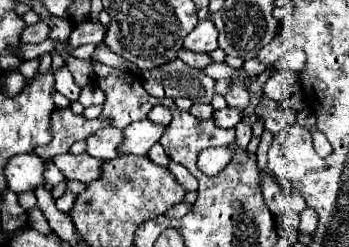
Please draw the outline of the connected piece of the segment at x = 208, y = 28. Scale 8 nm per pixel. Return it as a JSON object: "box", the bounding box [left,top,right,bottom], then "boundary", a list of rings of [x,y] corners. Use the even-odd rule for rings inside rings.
{"box":[184,19,218,53],"boundary":[[[210,19],[198,21],[198,25],[186,35],[184,49],[194,53],[210,53],[218,49],[218,31]]]}

